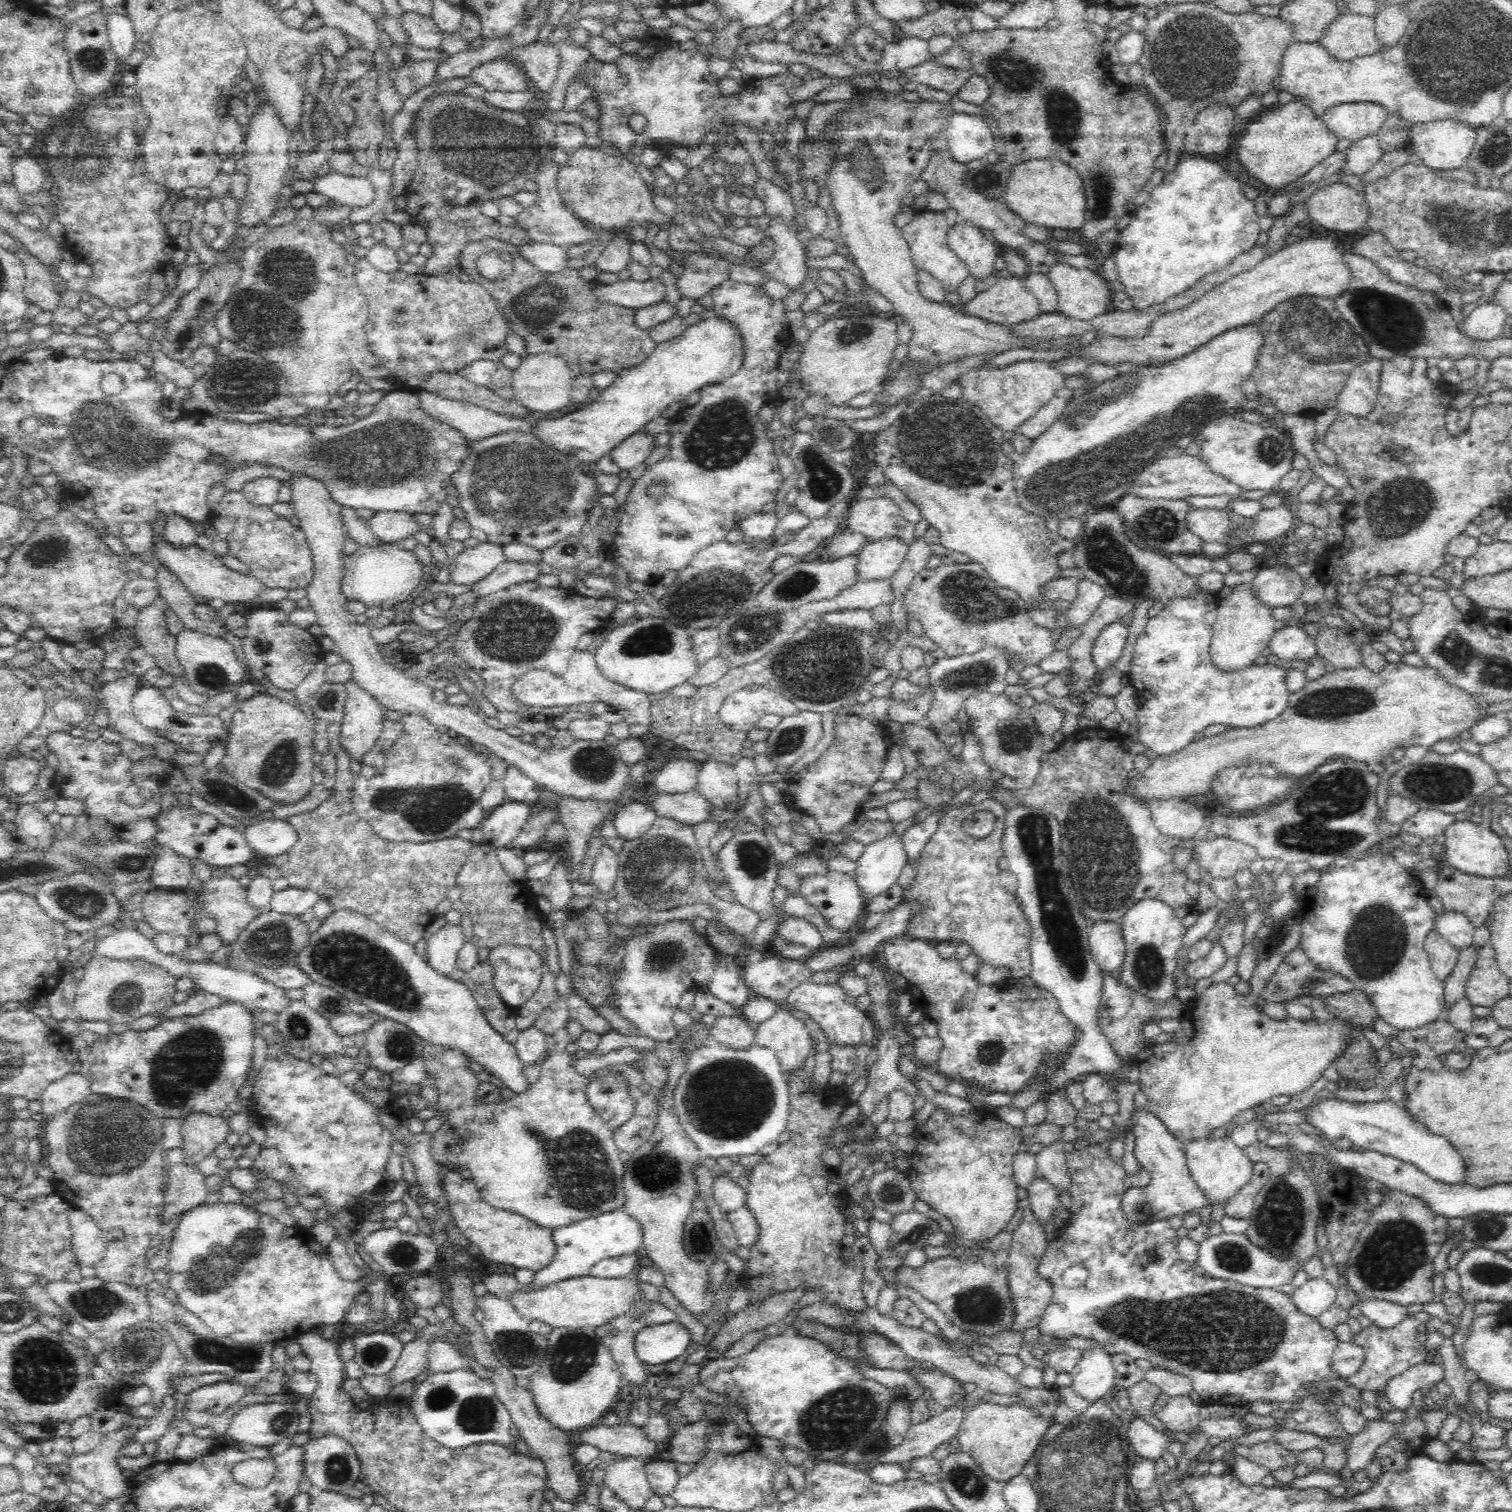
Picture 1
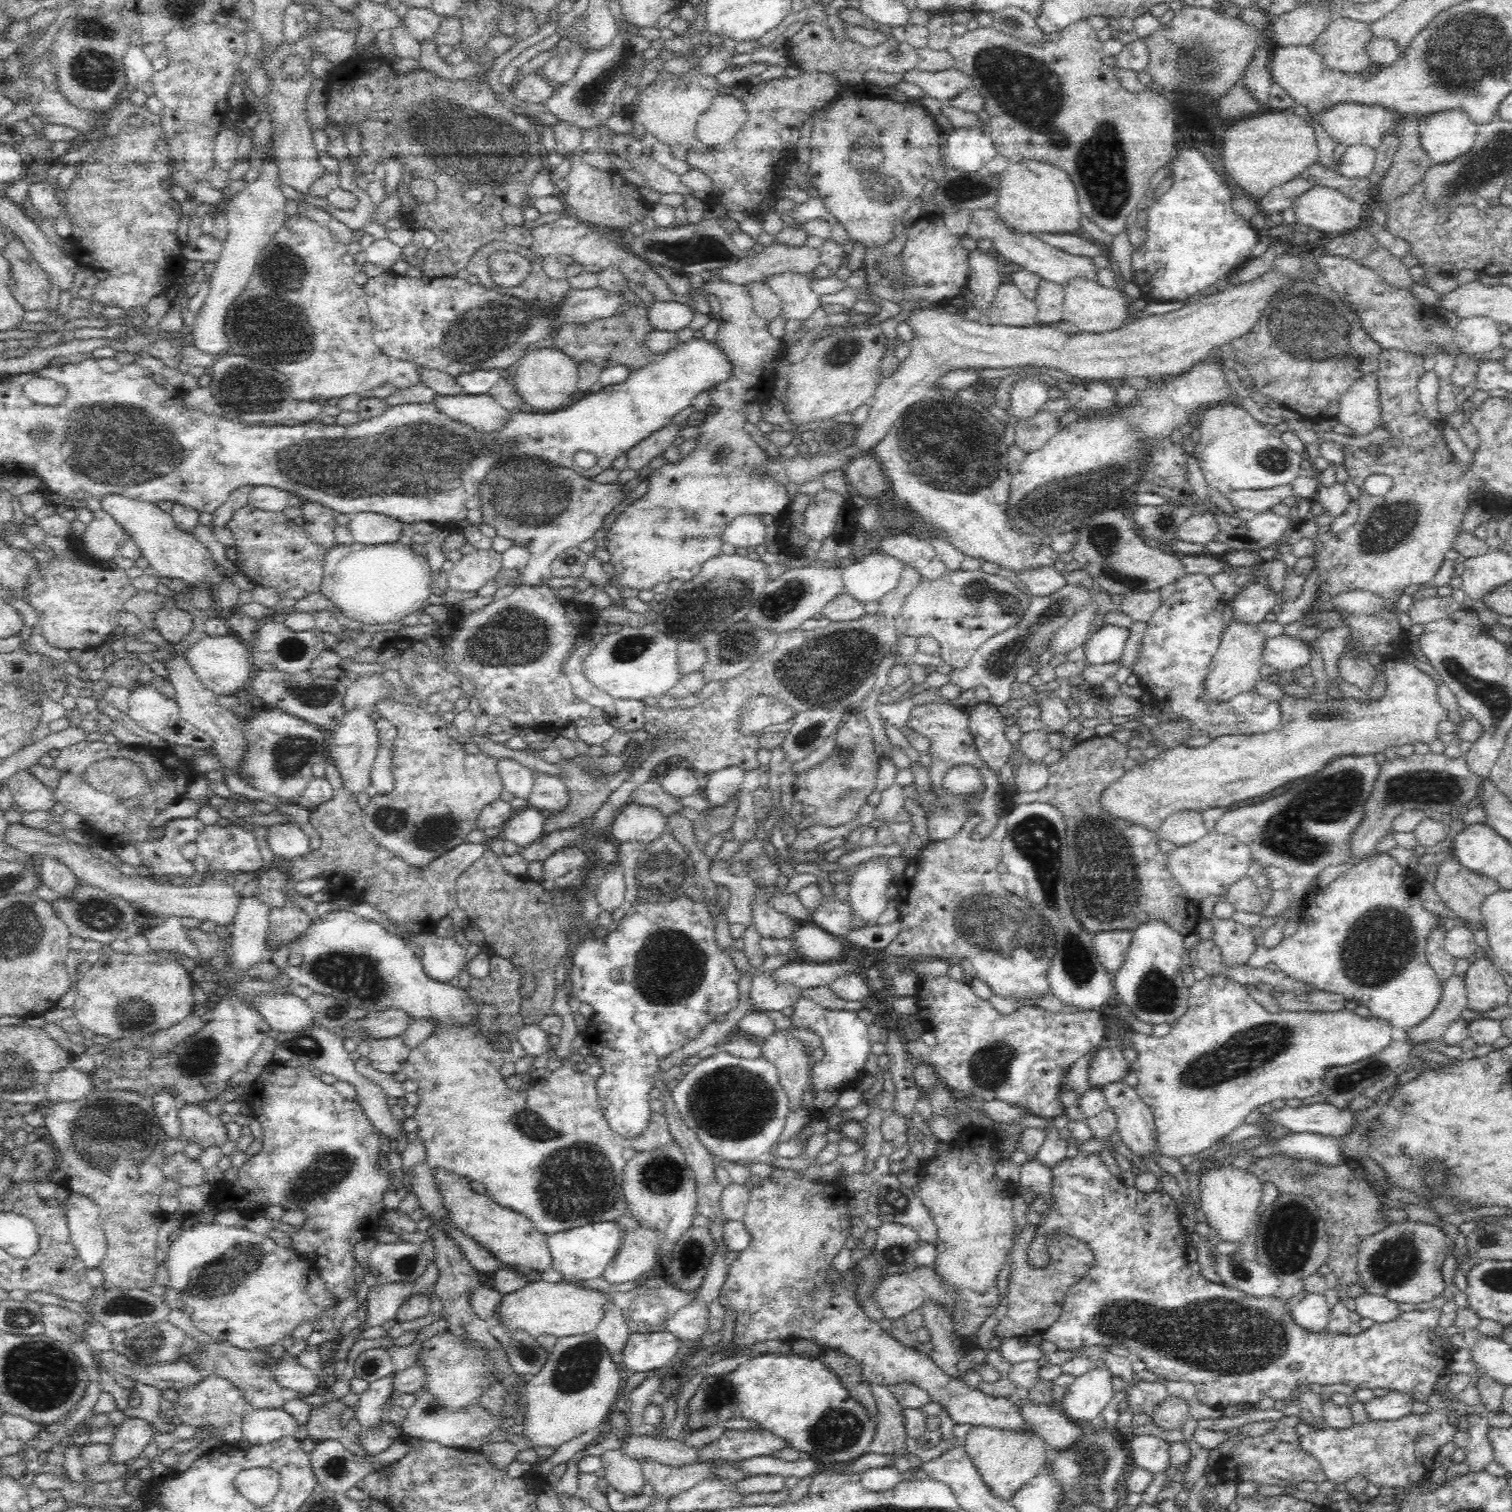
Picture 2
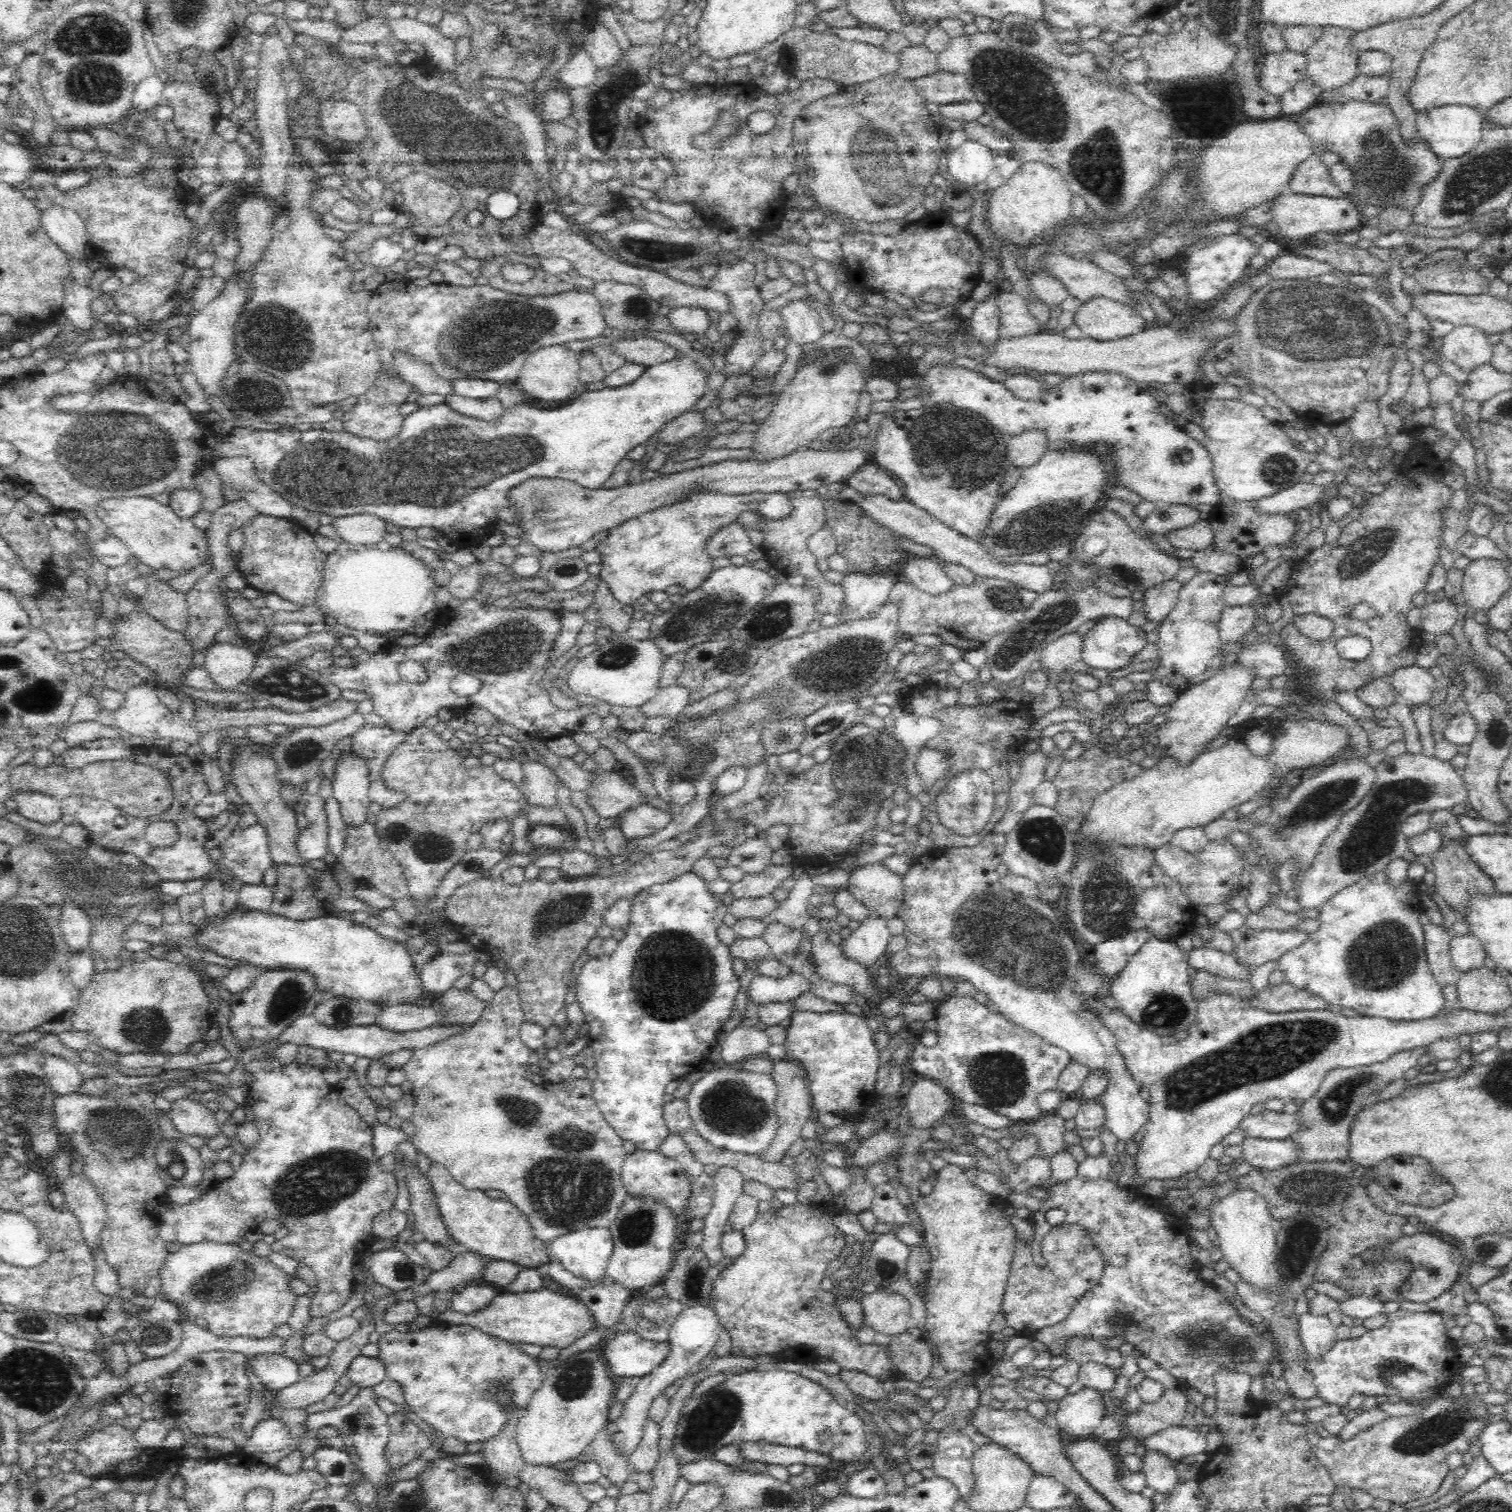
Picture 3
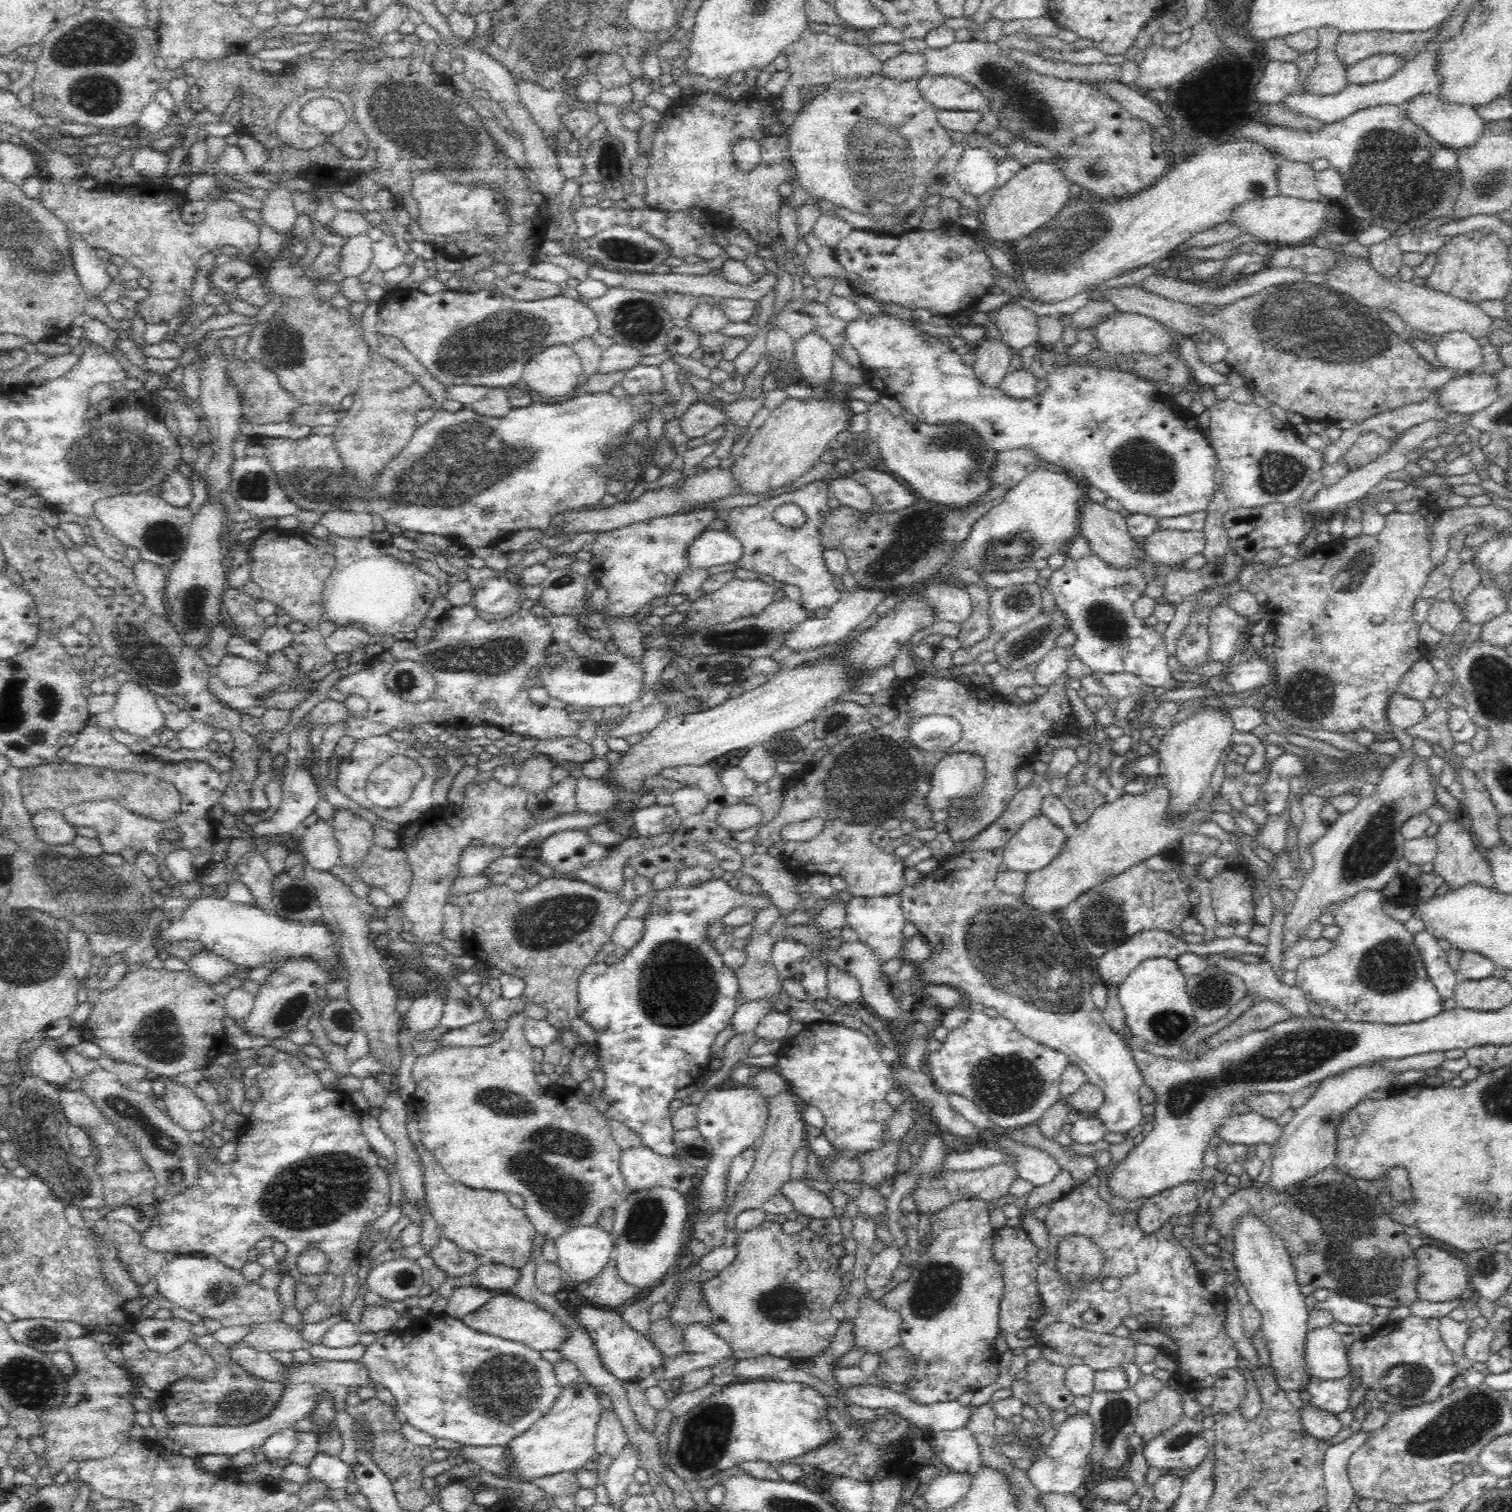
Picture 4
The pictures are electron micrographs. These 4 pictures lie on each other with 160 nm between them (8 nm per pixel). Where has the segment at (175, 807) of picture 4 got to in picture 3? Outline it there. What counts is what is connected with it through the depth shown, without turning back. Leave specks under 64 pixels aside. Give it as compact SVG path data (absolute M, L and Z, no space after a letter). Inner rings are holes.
M132 759L96 761L70 769L55 764L40 768L30 761L14 768L10 782L14 791L42 791L58 801L70 795L105 800L126 814L148 820L164 812L173 799L173 788L166 773Z

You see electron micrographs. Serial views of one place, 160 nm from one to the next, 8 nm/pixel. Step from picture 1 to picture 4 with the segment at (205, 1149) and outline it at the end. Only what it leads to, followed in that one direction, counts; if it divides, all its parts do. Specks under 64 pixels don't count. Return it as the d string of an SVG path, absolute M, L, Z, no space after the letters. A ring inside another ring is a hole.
M175 1081L166 1083L163 1096L165 1113L172 1123L178 1124L188 1133L210 1128L216 1121L211 1109L195 1092Z

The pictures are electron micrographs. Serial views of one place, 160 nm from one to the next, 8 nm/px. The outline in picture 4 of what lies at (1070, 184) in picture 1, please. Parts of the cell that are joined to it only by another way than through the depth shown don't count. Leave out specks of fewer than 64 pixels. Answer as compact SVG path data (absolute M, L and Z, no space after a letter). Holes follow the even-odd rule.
M1032 162L1032 164L1023 165L1023 168L1012 179L1009 179L1007 184L1004 184L998 191L992 192L993 198L984 210L979 212L980 226L983 227L984 234L993 241L1006 243L1022 239L1042 228L1046 222L1054 220L1062 208L1073 200L1070 196L1070 186L1070 182L1064 175L1049 162Z

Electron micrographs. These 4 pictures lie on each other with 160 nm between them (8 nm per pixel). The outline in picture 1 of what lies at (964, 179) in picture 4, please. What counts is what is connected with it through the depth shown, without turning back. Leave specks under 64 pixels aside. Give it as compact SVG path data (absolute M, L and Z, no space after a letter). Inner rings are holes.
M956 112L941 135L951 157L960 163L983 160L995 150L995 134L992 134L988 122L976 114Z

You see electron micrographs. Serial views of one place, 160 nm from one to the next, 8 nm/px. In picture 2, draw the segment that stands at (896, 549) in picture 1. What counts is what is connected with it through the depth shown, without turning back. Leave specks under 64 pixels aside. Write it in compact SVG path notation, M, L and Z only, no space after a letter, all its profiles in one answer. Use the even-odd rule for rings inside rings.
M873 551L844 568L845 591L864 606L878 603L882 596L894 591L902 569L902 563L894 555Z

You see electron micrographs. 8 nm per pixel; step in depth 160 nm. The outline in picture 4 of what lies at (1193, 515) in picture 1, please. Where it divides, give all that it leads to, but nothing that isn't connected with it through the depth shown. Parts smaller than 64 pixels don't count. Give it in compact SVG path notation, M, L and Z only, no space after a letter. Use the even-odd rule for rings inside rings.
M1174 529L1156 530L1146 538L1143 546L1149 560L1181 568L1184 562L1205 547L1204 531L1179 531Z

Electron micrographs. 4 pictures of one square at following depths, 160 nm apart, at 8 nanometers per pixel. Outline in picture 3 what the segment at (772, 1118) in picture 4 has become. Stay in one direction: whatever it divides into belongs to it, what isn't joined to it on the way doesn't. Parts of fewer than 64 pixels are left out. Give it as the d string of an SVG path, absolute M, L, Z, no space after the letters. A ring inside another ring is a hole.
M788 1056L771 1059L772 1076L777 1084L777 1110L779 1115L779 1130L772 1145L762 1154L761 1158L770 1162L780 1163L784 1156L789 1155L788 1150L800 1138L804 1122L815 1115L812 1105L809 1084L806 1079L805 1068L801 1062Z

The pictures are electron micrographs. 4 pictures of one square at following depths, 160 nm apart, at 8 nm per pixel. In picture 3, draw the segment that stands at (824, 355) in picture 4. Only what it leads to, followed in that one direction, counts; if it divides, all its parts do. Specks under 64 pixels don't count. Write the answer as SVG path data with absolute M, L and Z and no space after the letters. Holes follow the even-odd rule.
M790 300L779 311L785 322L785 330L802 348L818 342L822 336L825 336L820 314L810 307L808 301Z

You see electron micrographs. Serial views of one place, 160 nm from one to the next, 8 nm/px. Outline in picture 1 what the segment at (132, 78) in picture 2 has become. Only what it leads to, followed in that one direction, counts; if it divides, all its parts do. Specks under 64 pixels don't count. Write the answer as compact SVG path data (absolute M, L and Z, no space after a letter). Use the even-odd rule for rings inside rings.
M117 13L107 14L106 32L112 50L117 56L122 68L132 69L127 66L126 60L134 52L134 49L139 48L140 45L133 33L133 24L130 18Z

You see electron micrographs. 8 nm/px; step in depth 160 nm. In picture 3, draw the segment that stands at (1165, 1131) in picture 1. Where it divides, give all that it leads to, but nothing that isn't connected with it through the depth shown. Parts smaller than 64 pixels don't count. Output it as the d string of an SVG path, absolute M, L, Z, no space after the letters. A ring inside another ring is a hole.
M990 831L983 836L983 839L975 846L958 846L958 848L937 848L933 851L922 852L918 851L914 855L914 862L911 864L910 870L907 870L906 875L903 877L903 901L899 906L899 911L896 916L904 921L905 930L904 938L906 938L906 948L902 948L900 952L886 953L888 955L887 962L889 962L890 969L894 970L900 978L907 979L909 976L921 976L928 978L928 976L936 976L941 978L949 977L952 980L958 982L960 979L970 979L970 982L974 984L974 988L978 992L983 992L988 996L988 1000L992 1000L996 1004L996 1012L1004 1015L1006 1019L1014 1023L1018 1023L1020 1026L1030 1029L1032 1033L1040 1035L1042 1039L1046 1039L1054 1046L1062 1047L1062 1049L1068 1051L1072 1055L1072 1060L1076 1059L1077 1062L1088 1066L1091 1070L1107 1070L1109 1072L1109 1084L1106 1087L1106 1091L1099 1098L1102 1107L1105 1108L1105 1124L1116 1137L1117 1140L1122 1142L1130 1142L1134 1139L1134 1136L1144 1130L1145 1125L1149 1122L1150 1110L1149 1103L1146 1098L1141 1098L1140 1088L1138 1084L1130 1077L1130 1073L1126 1069L1125 1060L1117 1049L1115 1036L1104 1026L1098 1015L1094 1010L1086 1009L1084 1007L1084 996L1077 996L1069 990L1075 977L1075 966L1081 959L1080 952L1076 949L1074 940L1068 935L1068 932L1062 927L1058 916L1054 912L1051 905L1040 901L1035 895L1030 897L1023 897L1022 895L1011 893L1006 889L1003 889L1000 883L1001 877L999 876L996 868L1002 863L1002 853L1005 849L1006 835L1000 833L1000 831Z

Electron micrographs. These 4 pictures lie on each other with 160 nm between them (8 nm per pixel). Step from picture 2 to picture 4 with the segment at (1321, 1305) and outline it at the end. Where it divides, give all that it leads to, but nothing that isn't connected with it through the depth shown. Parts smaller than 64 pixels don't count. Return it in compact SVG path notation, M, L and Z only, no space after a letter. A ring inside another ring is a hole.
M1308 1325L1303 1347L1304 1361L1312 1377L1335 1379L1347 1373L1347 1346L1331 1325Z

